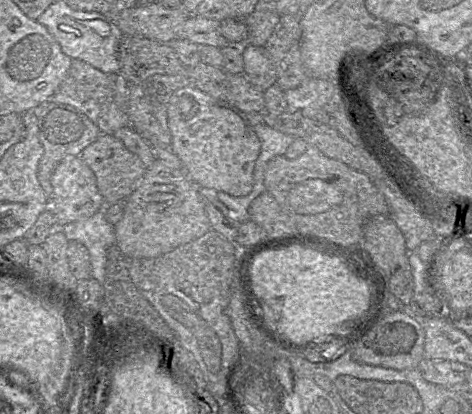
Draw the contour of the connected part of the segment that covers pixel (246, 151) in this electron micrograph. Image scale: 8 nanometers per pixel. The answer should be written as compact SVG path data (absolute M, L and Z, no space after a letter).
M194 85L176 90L168 101L168 127L171 133L170 149L180 159L186 174L200 189L217 190L233 197L248 195L253 188L253 171L259 156L261 143L254 125L260 122L260 115L243 113L227 99L217 99Z

